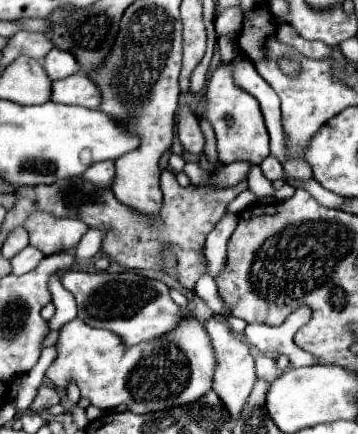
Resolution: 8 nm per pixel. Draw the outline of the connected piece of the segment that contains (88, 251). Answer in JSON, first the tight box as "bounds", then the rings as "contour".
{"bounds":[76,228,104,260],"contour":[[[90,228],[90,230],[84,234],[84,238],[80,240],[78,248],[76,248],[76,258],[78,258],[78,260],[86,260],[86,258],[92,258],[94,254],[98,254],[98,252],[100,252],[102,236],[104,236],[104,234],[102,234],[100,230]]]}

